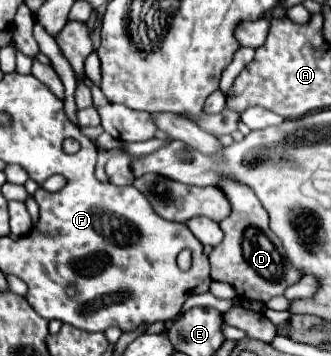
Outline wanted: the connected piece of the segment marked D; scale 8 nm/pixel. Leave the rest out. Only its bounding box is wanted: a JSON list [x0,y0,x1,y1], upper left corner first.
[210,179,302,303]

